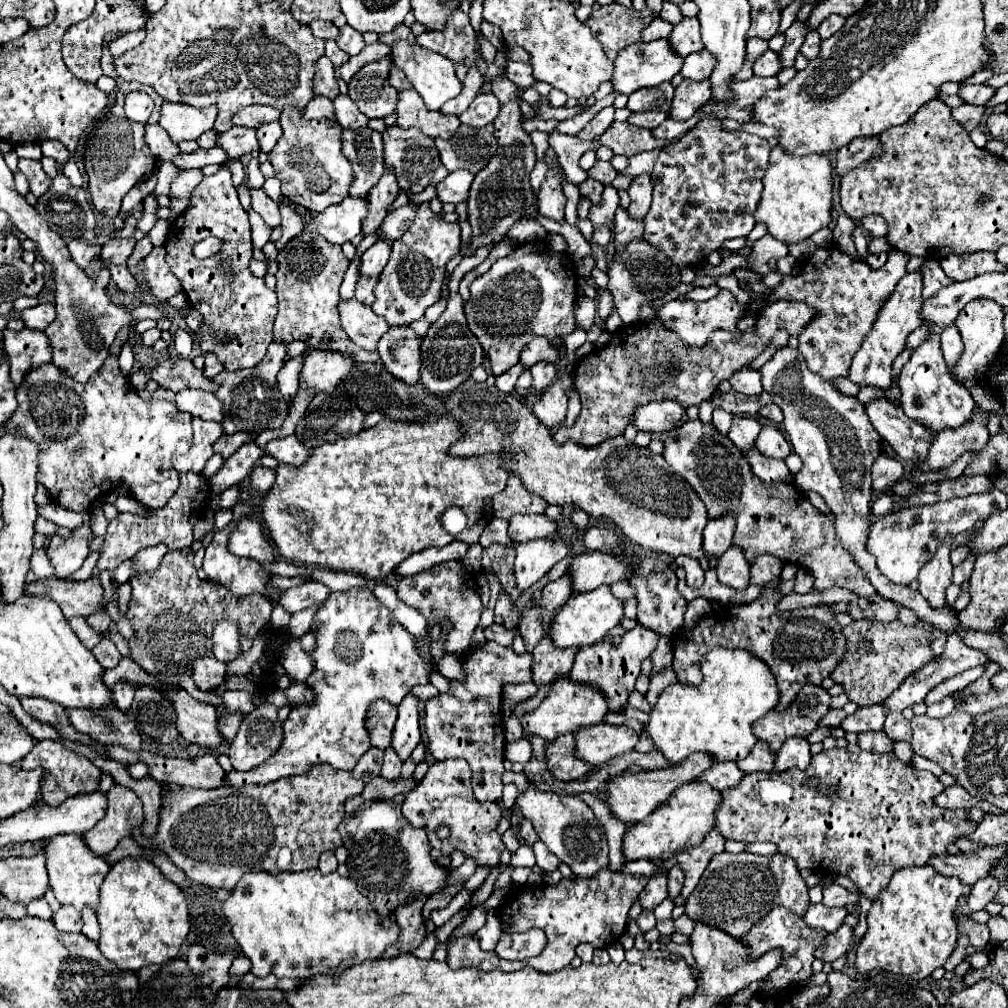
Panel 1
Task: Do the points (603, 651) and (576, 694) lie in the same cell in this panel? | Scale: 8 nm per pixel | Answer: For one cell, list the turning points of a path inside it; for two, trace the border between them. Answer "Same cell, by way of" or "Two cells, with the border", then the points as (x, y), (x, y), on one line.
Two cells, with the border (568, 678), (572, 678), (575, 683), (580, 683), (581, 685), (593, 686), (606, 696), (608, 714)

